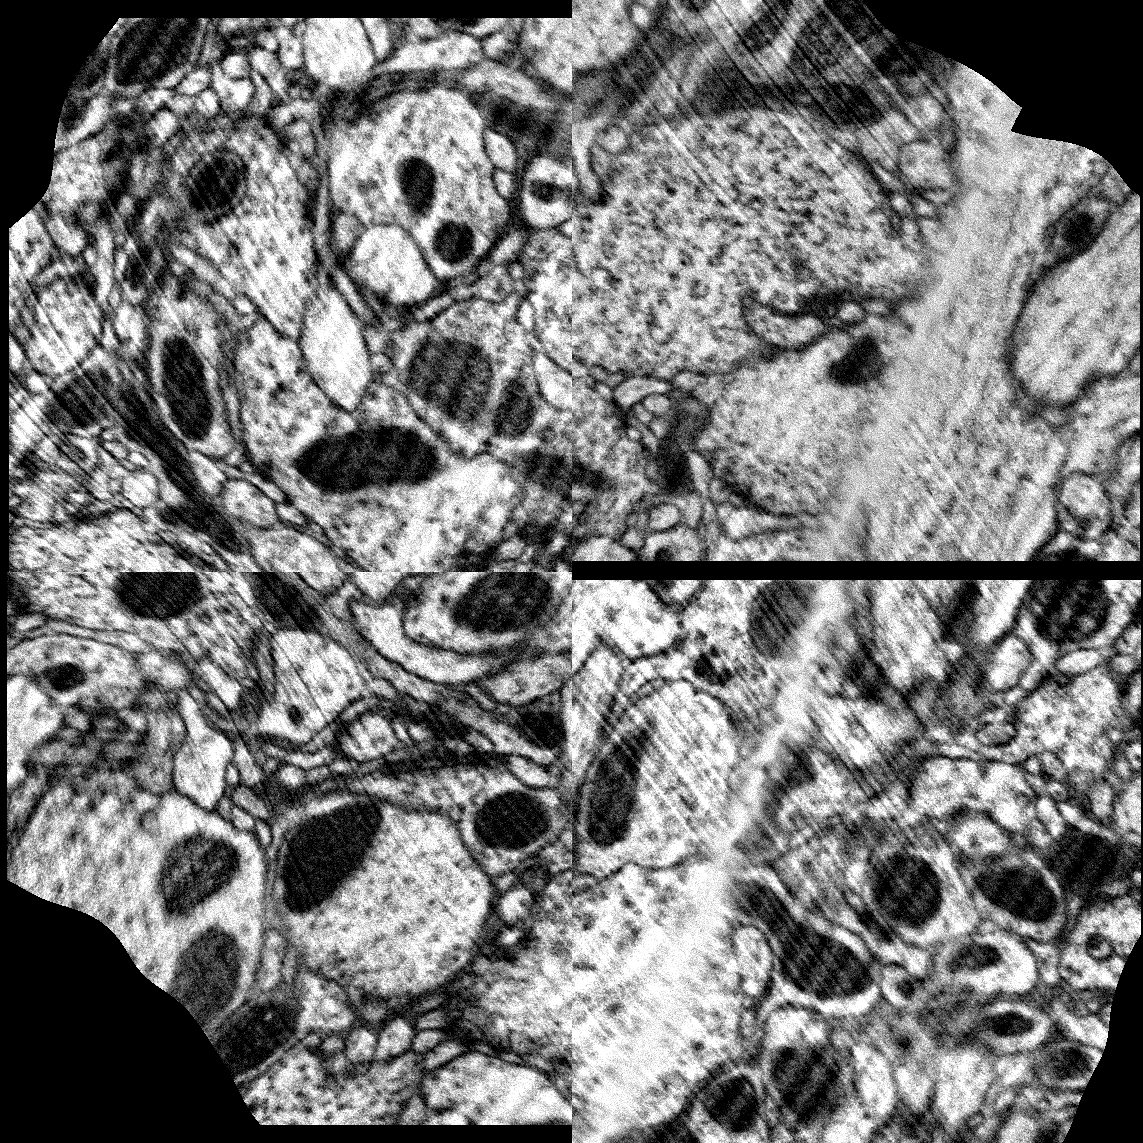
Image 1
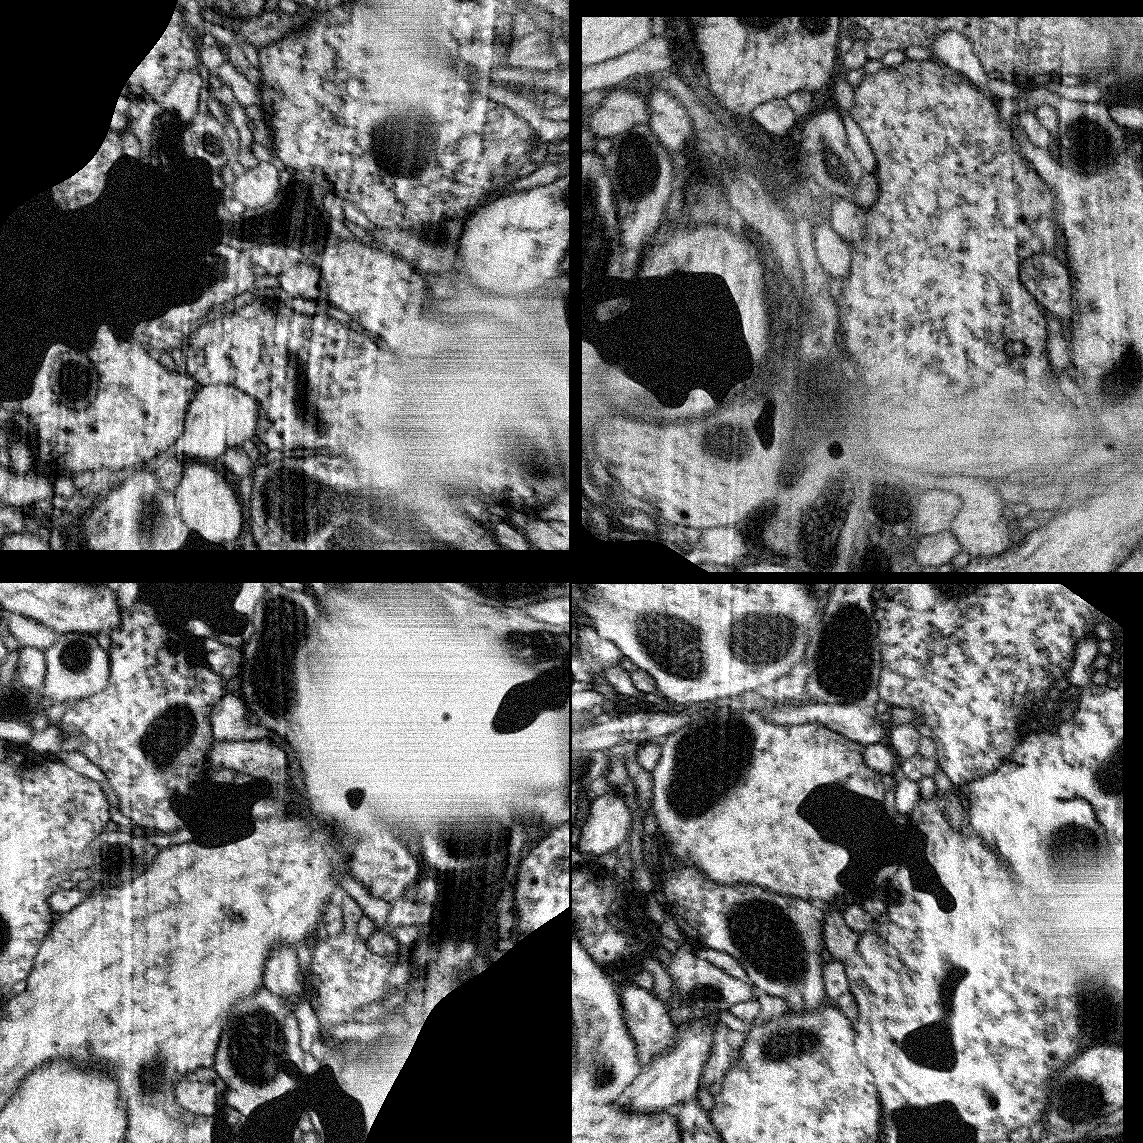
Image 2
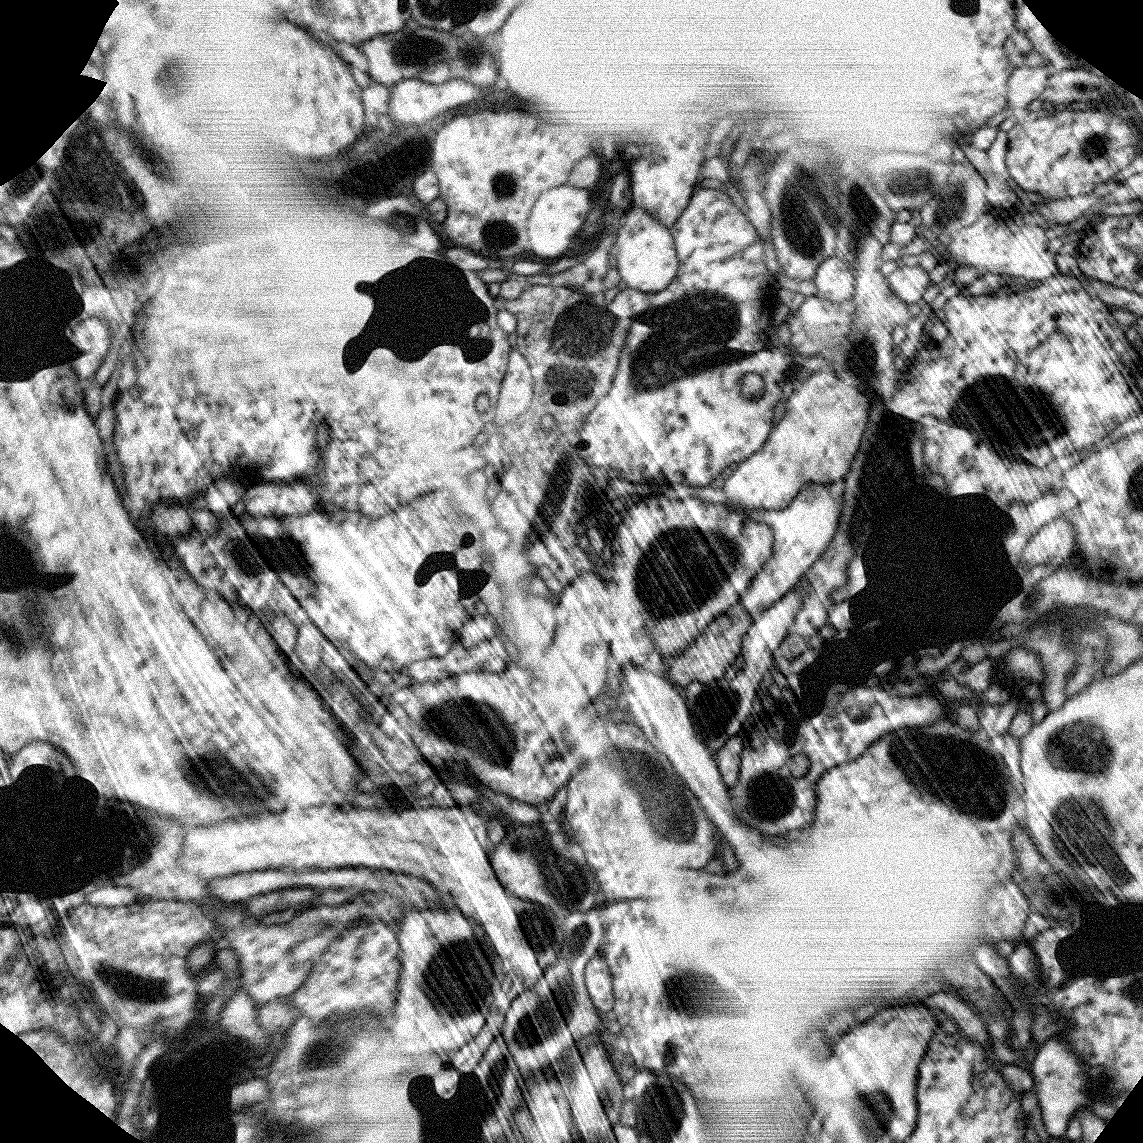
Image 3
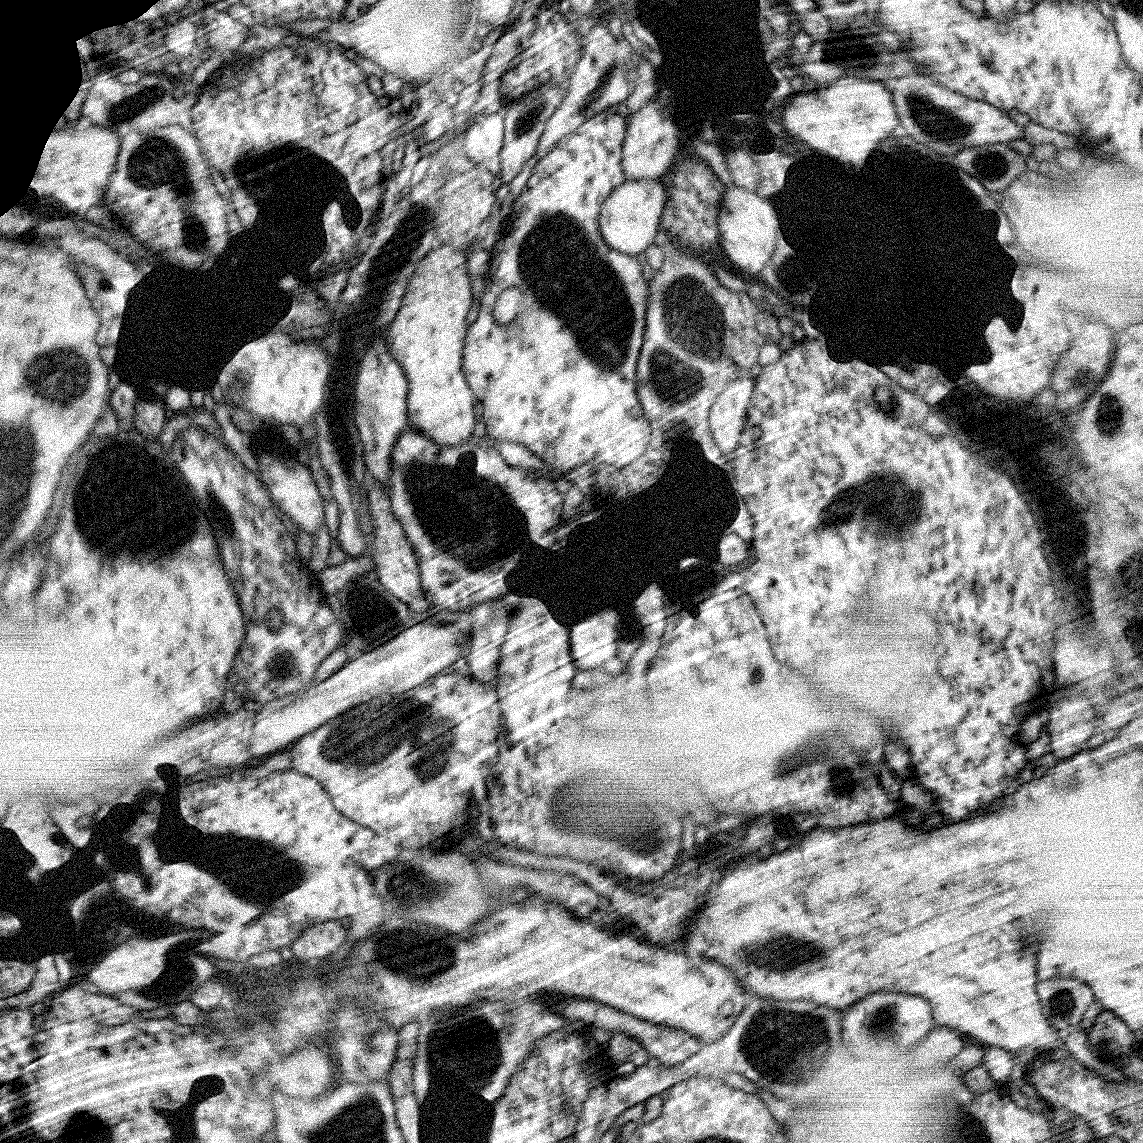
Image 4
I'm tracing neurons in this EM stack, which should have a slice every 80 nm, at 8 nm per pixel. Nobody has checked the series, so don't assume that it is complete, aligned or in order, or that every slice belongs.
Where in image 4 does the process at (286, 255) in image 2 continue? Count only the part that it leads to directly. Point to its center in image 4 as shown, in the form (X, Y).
(483, 140)

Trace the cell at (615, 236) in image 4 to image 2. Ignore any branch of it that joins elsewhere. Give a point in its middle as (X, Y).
(218, 417)

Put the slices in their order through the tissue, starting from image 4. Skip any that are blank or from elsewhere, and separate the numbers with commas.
4, 3, 1, 2

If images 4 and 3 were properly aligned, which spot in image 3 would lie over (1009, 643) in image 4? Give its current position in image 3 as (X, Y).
(193, 321)

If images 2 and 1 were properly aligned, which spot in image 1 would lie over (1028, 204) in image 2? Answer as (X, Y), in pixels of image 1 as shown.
(705, 337)

